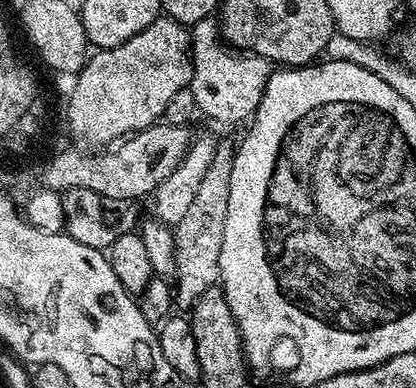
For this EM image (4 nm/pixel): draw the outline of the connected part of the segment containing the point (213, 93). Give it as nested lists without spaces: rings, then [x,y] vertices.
[[[211,16],[191,26],[189,40],[191,78],[188,88],[196,109],[221,124],[246,123],[252,119],[275,71],[274,64],[260,56],[225,47],[219,39],[216,19]]]

